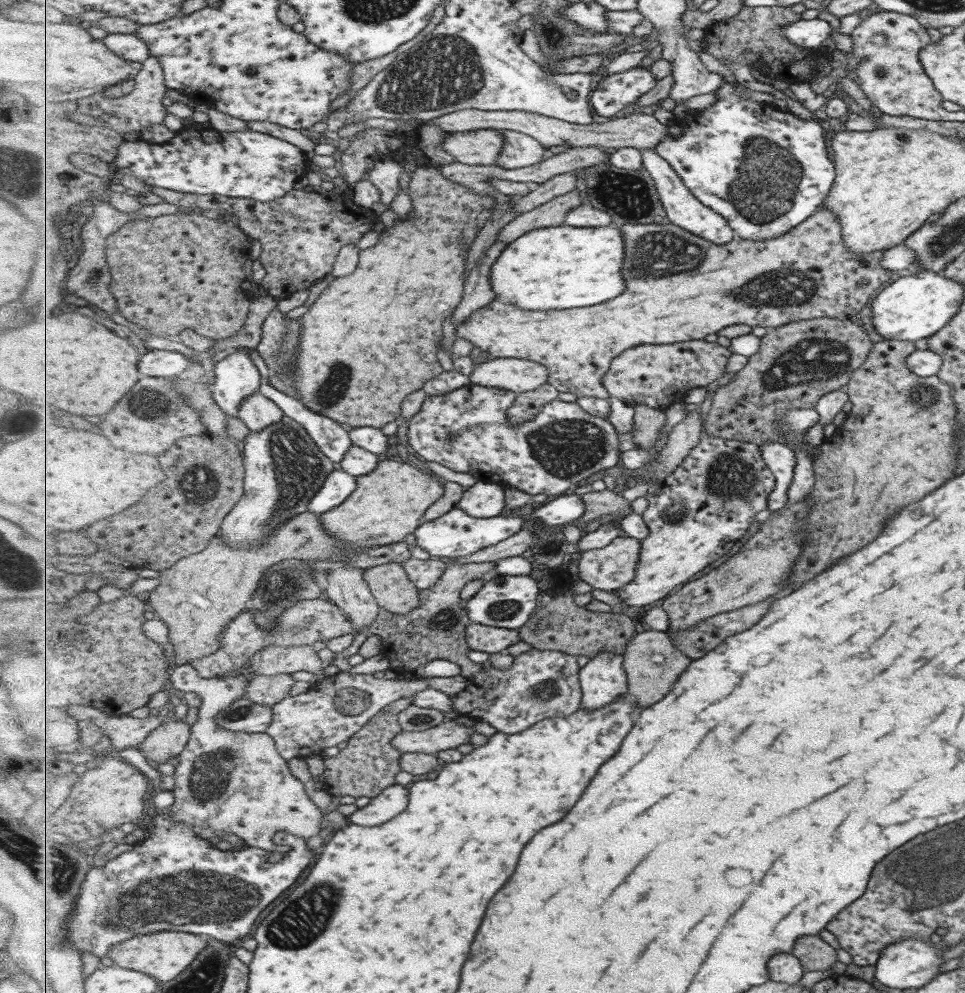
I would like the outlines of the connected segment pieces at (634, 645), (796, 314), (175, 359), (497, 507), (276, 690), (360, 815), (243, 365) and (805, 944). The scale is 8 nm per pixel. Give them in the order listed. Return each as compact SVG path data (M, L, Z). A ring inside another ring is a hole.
M653 629L637 633L624 656L623 666L628 677L628 693L643 709L663 700L693 661L673 644L669 634Z
M821 207L803 220L802 224L791 228L791 231L784 236L771 237L771 239L761 240L760 242L736 238L732 242L717 244L670 222L669 224L629 224L629 226L623 228L624 236L627 236L627 280L629 282L627 282L627 294L619 296L619 300L611 300L611 304L599 304L595 308L577 308L577 310L561 310L561 312L557 312L557 310L549 310L549 312L523 310L519 306L513 306L513 304L491 302L489 308L479 308L465 322L461 322L457 326L457 330L455 330L456 340L465 338L473 342L481 350L487 351L489 358L518 358L539 361L539 363L547 365L547 368L549 368L549 383L560 392L571 392L577 397L609 399L611 396L606 385L603 384L603 378L611 370L611 364L614 360L622 353L629 351L630 348L639 347L643 344L675 344L691 340L711 339L720 331L734 325L749 325L752 328L759 326L759 328L772 330L795 321L811 320L812 318L847 319L851 312L859 312L869 302L869 296L873 296L873 292L879 290L883 286L883 282L889 280L892 271L880 266L880 261L883 259L882 250L870 253L851 253L847 249L847 245L843 243L842 232L842 224L838 222L834 214L830 210L823 210Z
M149 350L139 362L139 370L147 377L173 378L177 370L187 368L189 360L169 350Z
M478 481L464 489L457 506L474 517L491 518L503 514L506 492L501 484Z
M277 673L276 676L256 676L250 682L244 699L253 700L262 706L273 707L289 697L297 684L291 673Z
M395 784L385 788L379 796L371 799L367 806L348 817L352 824L361 826L379 826L401 814L409 804L410 789Z
M243 348L231 352L213 368L215 386L212 393L215 402L229 416L239 417L243 400L259 392L263 376Z
M803 935L795 943L792 954L802 960L808 971L825 970L836 961L834 949L815 935Z

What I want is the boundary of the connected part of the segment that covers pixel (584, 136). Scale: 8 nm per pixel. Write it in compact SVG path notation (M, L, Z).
M459 110L451 112L433 120L427 120L428 124L439 126L444 132L454 133L461 131L473 131L479 129L515 130L533 136L543 144L543 146L568 146L573 148L589 148L589 146L599 146L609 151L619 148L657 148L661 140L672 133L669 123L661 124L651 111L645 113L633 113L629 117L619 116L606 123L595 124L573 124L566 120L559 120L551 116L545 116L536 112L524 110Z

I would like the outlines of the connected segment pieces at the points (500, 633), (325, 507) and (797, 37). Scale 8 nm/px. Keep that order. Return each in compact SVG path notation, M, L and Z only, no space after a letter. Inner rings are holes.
M472 622L467 628L467 642L472 650L491 654L503 653L509 646L521 642L521 631Z
M342 468L334 470L322 490L309 502L309 510L318 515L331 512L333 508L341 506L357 490L357 486L357 477L344 472Z
M817 17L811 20L799 19L783 27L783 36L787 36L793 44L801 46L803 50L814 50L829 36L829 26L827 21Z

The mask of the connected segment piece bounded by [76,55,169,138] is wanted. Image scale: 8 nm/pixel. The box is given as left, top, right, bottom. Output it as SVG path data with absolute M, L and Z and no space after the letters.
M150 55L144 62L142 71L136 77L137 86L127 96L121 98L107 98L103 93L97 92L95 96L77 100L79 112L88 114L99 121L105 121L110 128L119 132L125 138L140 136L153 124L163 124L167 118L167 88L163 65L159 58Z

